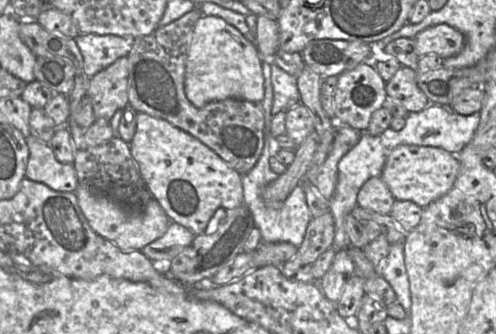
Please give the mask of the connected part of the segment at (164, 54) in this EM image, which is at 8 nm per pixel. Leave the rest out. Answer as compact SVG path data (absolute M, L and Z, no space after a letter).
M195 7L180 18L158 26L152 33L135 37L129 51L128 99L137 111L161 118L199 139L230 167L244 175L257 163L265 142L265 118L261 102L227 98L202 108L194 106L185 94L185 71L191 35L202 16Z

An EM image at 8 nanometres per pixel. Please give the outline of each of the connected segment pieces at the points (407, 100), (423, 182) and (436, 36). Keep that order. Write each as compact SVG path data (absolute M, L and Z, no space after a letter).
M401 66L386 82L386 92L389 97L399 100L409 113L420 112L430 104L429 99L418 86L417 70L407 66Z
M399 145L387 157L380 177L396 200L412 201L425 208L451 190L459 171L457 155L442 148Z
M437 24L418 33L416 51L420 57L430 54L449 58L458 55L465 46L465 36L448 24Z

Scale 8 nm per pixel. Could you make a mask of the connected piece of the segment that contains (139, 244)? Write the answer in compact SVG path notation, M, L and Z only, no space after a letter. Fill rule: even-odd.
M79 182L74 192L78 204L90 227L125 251L141 251L146 245L163 236L171 220L160 203L150 197L141 211L129 210L104 194L94 193L88 186Z

